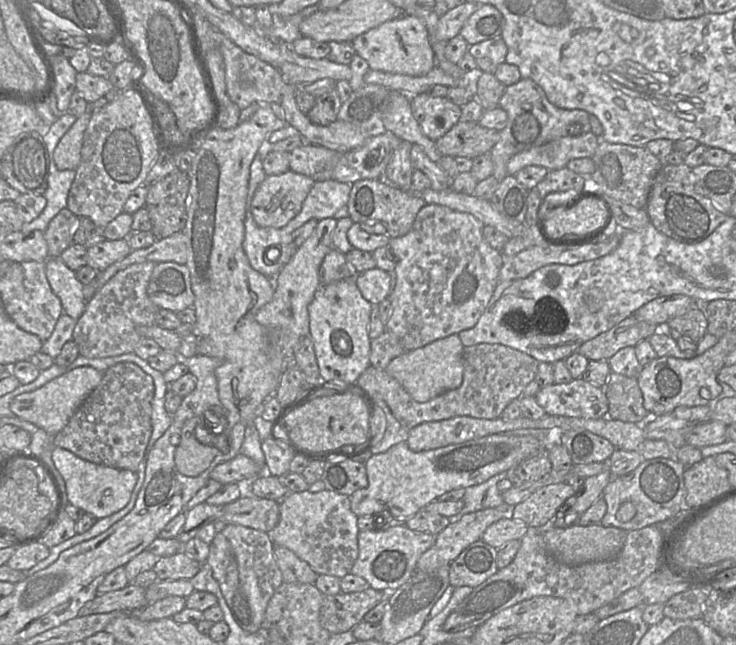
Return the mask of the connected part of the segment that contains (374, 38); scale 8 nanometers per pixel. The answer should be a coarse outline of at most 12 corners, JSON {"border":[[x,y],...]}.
{"border":[[403,14],[351,41],[370,69],[421,76],[429,32]]}

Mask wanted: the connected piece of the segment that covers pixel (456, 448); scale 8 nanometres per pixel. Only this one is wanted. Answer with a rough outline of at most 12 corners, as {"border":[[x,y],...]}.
{"border":[[501,433],[422,452],[400,442],[365,462],[356,516],[406,521],[544,448]]}

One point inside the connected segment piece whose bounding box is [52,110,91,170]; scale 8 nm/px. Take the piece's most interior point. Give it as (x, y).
(66, 155)

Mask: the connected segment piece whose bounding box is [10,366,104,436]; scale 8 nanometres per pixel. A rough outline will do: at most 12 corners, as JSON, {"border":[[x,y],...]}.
{"border":[[70,370],[16,396],[17,417],[55,436],[103,372]]}

